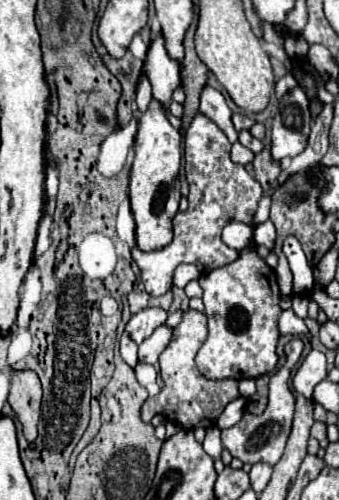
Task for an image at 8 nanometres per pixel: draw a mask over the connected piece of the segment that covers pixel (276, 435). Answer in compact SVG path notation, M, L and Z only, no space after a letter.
M292 340L292 342L286 344L284 352L286 352L288 358L286 358L284 366L280 370L276 370L270 378L270 400L268 400L268 406L266 406L264 414L262 416L252 416L252 414L246 412L238 424L222 430L224 448L228 448L230 454L240 458L242 462L250 462L250 464L264 462L264 464L274 466L280 460L280 456L284 452L284 446L286 446L286 440L288 440L288 434L290 434L290 428L292 428L292 416L294 416L294 396L290 392L288 380L290 380L292 368L300 360L302 350L304 350L302 340Z

